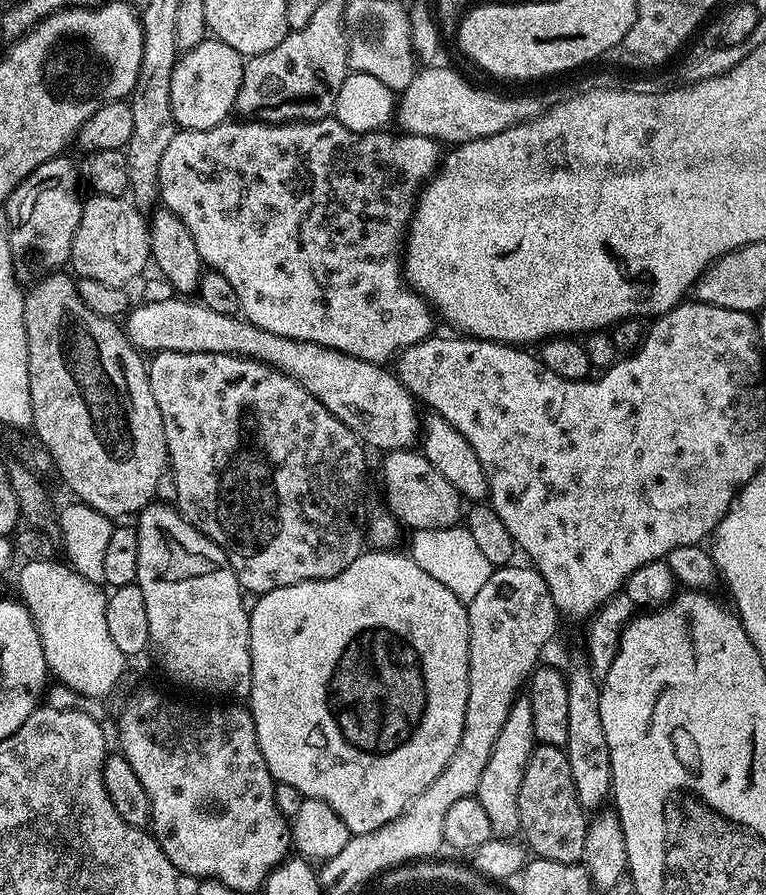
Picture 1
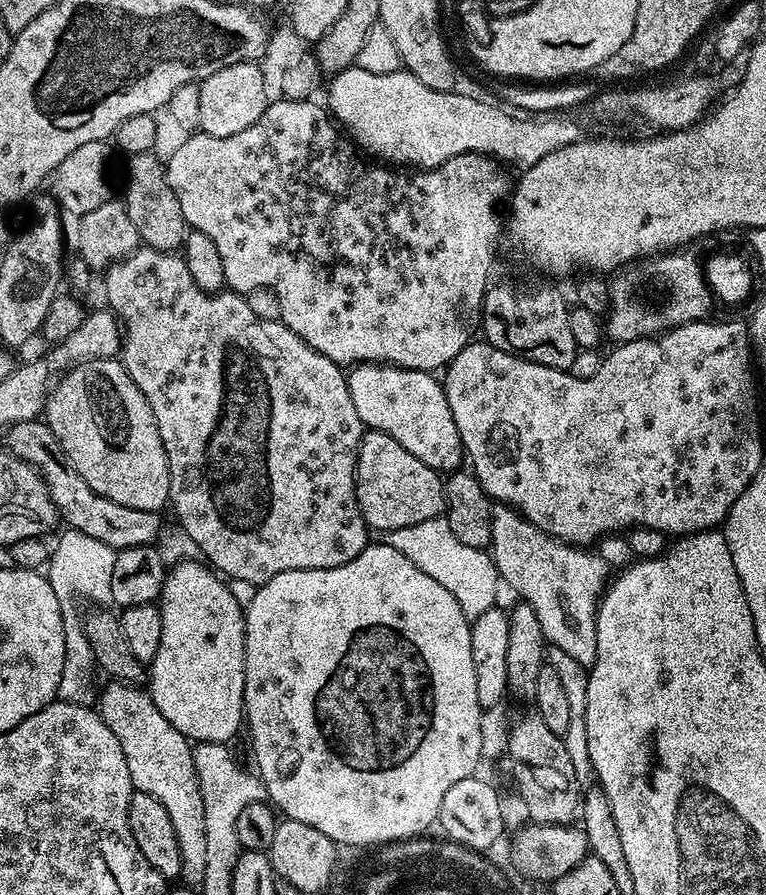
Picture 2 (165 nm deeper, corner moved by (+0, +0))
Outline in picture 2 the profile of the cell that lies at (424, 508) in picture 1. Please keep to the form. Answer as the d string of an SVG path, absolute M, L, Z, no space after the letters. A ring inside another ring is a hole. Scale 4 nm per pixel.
M365 431L358 446L356 459L356 497L358 506L362 510L362 518L368 523L369 529L377 533L390 530L402 530L406 526L418 526L418 522L435 520L445 511L444 480L441 473L435 472L426 462L418 462L410 450L398 446L394 438L385 432Z

